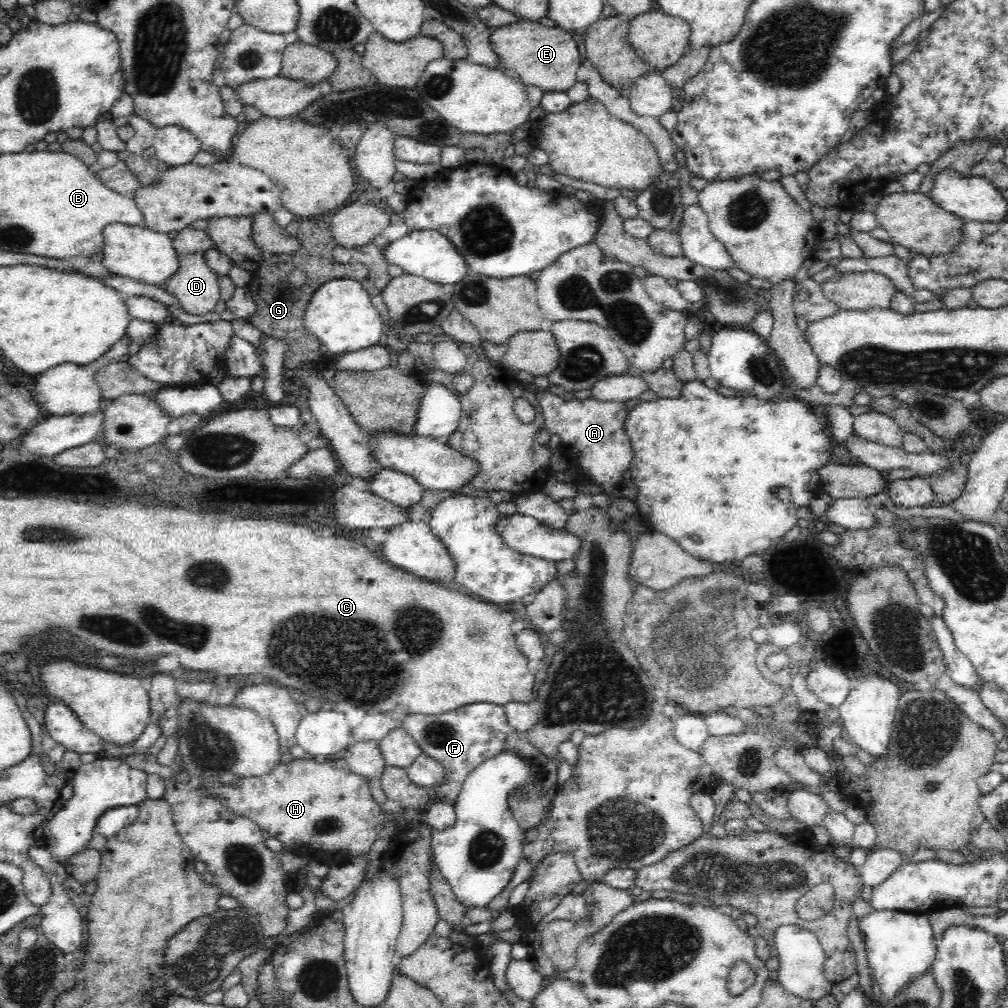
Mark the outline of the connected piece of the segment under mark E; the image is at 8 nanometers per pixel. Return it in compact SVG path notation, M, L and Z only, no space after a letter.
M520 19L512 25L494 28L488 36L488 43L498 57L500 68L518 76L527 87L538 86L546 92L566 92L577 81L580 52L568 32Z

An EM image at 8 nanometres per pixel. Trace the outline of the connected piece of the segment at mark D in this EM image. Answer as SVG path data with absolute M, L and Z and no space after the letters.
M203 253L180 254L179 270L162 286L165 294L178 300L178 307L188 314L206 314L214 311L220 299L217 274L204 262Z

